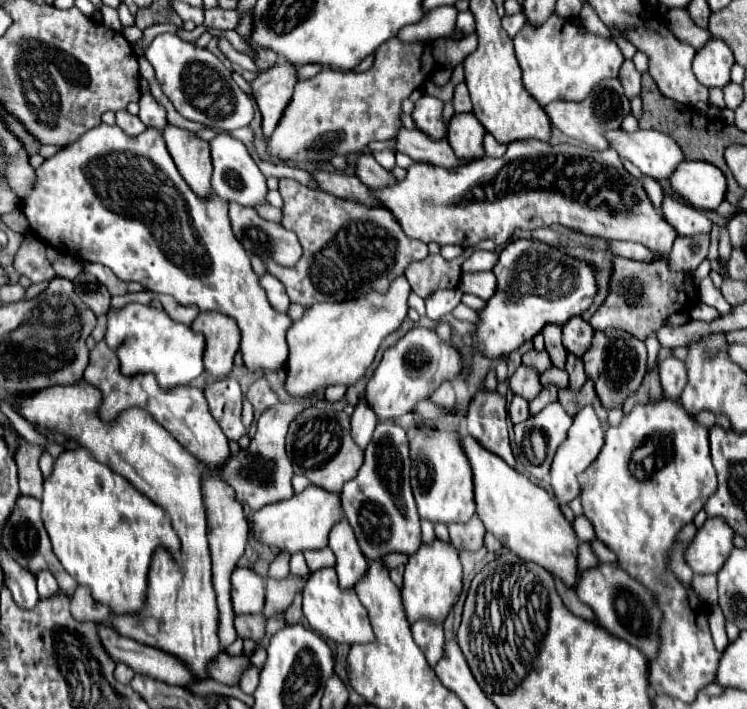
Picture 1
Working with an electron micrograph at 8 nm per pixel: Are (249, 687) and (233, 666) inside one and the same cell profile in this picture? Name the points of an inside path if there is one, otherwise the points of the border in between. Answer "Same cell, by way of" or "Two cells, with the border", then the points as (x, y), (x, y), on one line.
Two cells, with the border (238, 687), (240, 685), (241, 679), (243, 678), (243, 675), (250, 668), (253, 667)

